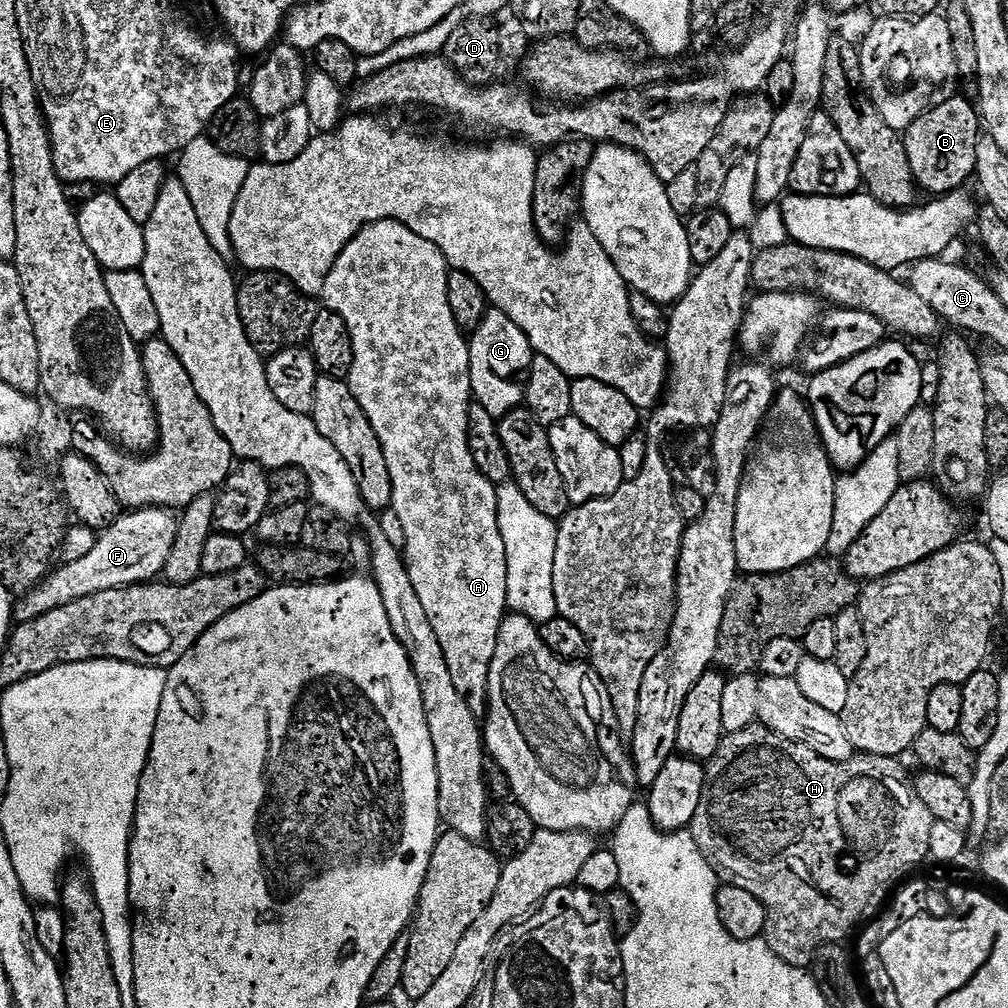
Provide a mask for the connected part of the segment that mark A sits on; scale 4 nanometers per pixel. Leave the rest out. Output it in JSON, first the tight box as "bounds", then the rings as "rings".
{"bounds":[322,220,509,718],"rings":[[[383,220],[368,224],[342,250],[342,254],[334,262],[330,274],[324,279],[322,304],[327,311],[338,314],[342,322],[350,330],[350,338],[354,346],[354,366],[350,370],[347,382],[354,398],[358,398],[358,406],[370,418],[370,426],[374,426],[374,434],[378,434],[378,442],[382,442],[382,450],[386,454],[386,466],[390,466],[390,482],[392,483],[392,507],[402,522],[406,533],[406,546],[402,555],[408,566],[410,582],[418,599],[426,609],[426,618],[430,618],[430,626],[434,626],[434,634],[438,634],[438,646],[442,646],[442,654],[446,654],[446,666],[450,666],[450,679],[453,680],[458,694],[466,702],[473,715],[477,718],[485,715],[488,707],[488,679],[490,666],[494,658],[494,650],[498,646],[500,624],[509,611],[508,591],[506,590],[506,542],[502,542],[502,530],[498,530],[498,498],[497,485],[491,484],[474,466],[474,458],[468,445],[468,407],[474,402],[472,383],[470,382],[470,350],[465,333],[454,322],[454,310],[450,310],[448,297],[448,259],[434,246],[434,242],[426,242],[426,238],[418,238],[414,230],[402,226],[396,220]]]}

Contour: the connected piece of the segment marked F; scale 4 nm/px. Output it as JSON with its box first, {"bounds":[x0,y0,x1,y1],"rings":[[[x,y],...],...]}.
{"bounds":[15,508,177,623],"rings":[[[166,508],[125,511],[114,526],[97,535],[94,550],[90,550],[86,558],[63,563],[62,568],[57,567],[48,573],[47,580],[34,585],[15,601],[15,623],[34,622],[34,618],[42,618],[42,614],[50,614],[50,610],[58,610],[58,606],[70,606],[70,602],[78,602],[78,598],[86,598],[90,594],[102,594],[102,590],[130,588],[134,584],[155,581],[164,571],[166,558],[170,558],[170,550],[176,541],[177,523],[177,513]]]}

